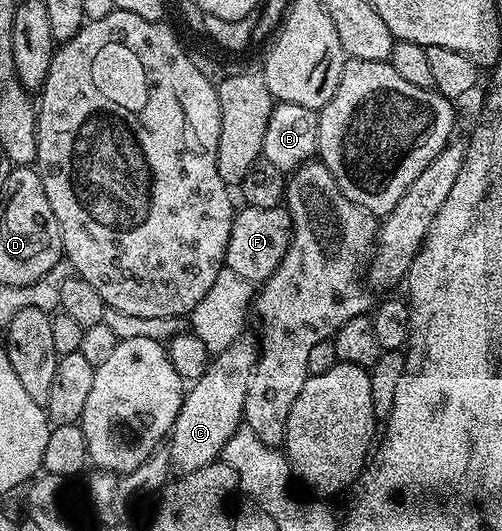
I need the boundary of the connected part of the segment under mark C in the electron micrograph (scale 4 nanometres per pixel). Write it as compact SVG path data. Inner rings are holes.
M238 338L234 344L227 346L227 350L216 353L210 359L203 378L192 381L186 391L179 414L167 437L169 463L178 473L194 472L214 463L227 446L228 440L242 427L245 395L259 355L258 345L245 339Z

